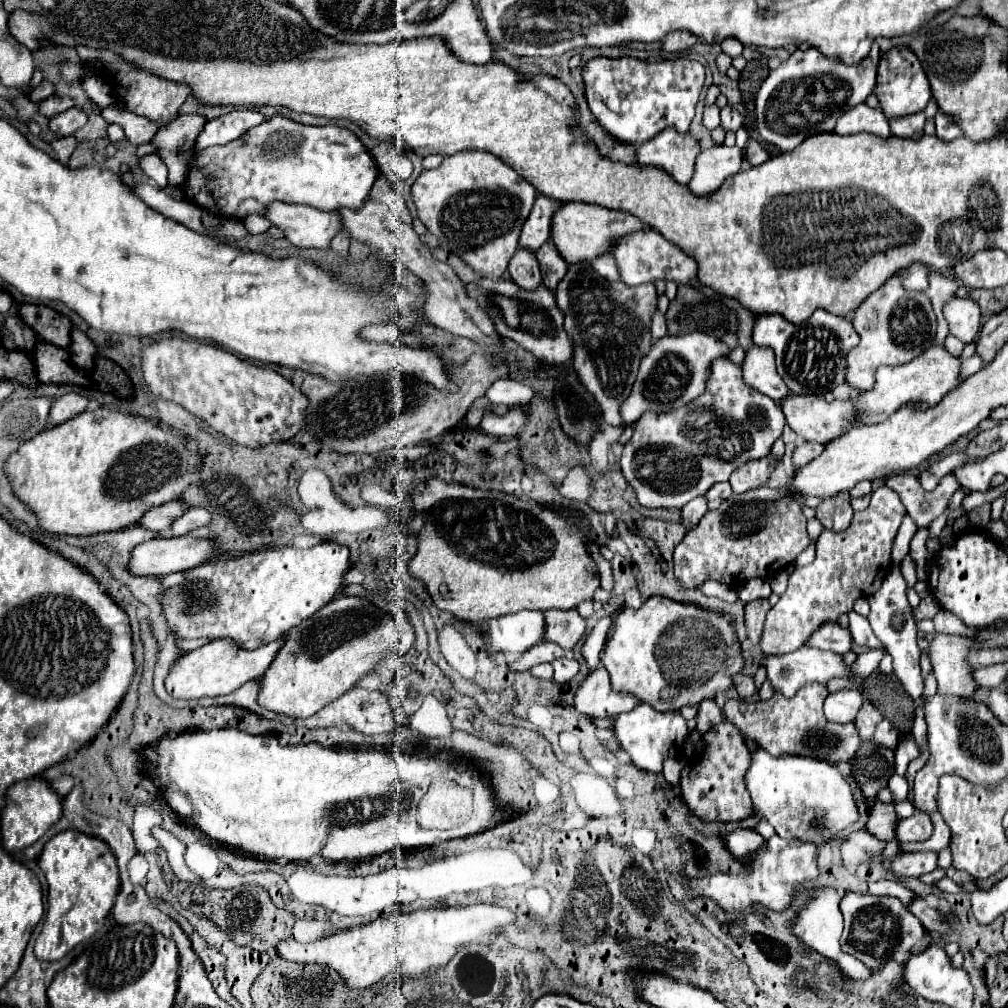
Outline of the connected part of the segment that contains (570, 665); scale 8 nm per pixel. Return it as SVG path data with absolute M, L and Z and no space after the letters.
M572 657L556 659L552 663L552 667L554 667L554 681L556 683L568 683L578 673L578 661Z

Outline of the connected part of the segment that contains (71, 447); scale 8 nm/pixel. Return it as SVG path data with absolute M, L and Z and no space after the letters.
M98 407L28 439L14 455L10 455L4 473L10 479L12 491L30 507L30 511L34 511L38 525L44 531L86 537L136 525L148 509L178 499L182 489L198 479L198 463L200 453L190 451L186 439L172 429L164 429L160 423L144 417Z

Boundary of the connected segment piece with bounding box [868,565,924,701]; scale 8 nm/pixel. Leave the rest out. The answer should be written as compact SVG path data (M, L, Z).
M898 565L888 571L888 575L886 575L884 583L880 585L880 589L874 595L868 597L868 603L870 603L868 621L872 625L874 635L882 641L882 645L894 657L894 673L902 681L908 695L914 701L920 699L922 689L924 689L924 679L920 675L920 653L918 653L918 643L916 643L918 627L916 627L914 617L912 617L912 607L910 607L910 603L906 599L906 581L904 581Z

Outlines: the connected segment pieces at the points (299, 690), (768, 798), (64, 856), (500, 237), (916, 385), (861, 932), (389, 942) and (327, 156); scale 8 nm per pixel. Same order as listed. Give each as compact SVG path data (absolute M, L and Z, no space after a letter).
M338 595L306 623L286 633L274 663L258 679L258 703L294 719L310 717L346 693L362 675L368 675L388 649L404 655L412 645L414 629L404 611L396 611L396 617L392 617L366 599Z
M756 749L744 781L746 789L750 791L754 811L766 817L782 839L802 837L822 845L858 819L856 801L848 781L842 777L836 765L826 761L802 755L772 757L764 749Z
M66 829L46 841L38 865L48 881L48 913L34 953L42 961L58 961L104 925L120 887L116 857L108 843L78 829Z
M462 151L444 157L436 169L426 169L412 185L412 199L420 221L462 257L478 277L498 279L518 249L522 223L528 219L536 189L502 159L484 151Z
M930 347L922 355L914 357L910 363L898 365L898 367L878 367L874 373L874 387L870 391L862 391L852 403L858 415L858 421L864 425L880 423L888 419L896 409L910 405L910 403L938 403L946 393L956 389L960 385L958 379L960 371L960 359L952 357L944 347Z
M846 893L840 901L840 909L844 915L844 931L842 931L842 949L862 961L868 969L876 971L886 961L906 963L912 955L926 951L932 943L930 933L922 927L920 919L910 915L904 903L896 897L874 897L870 893Z
M468 905L468 907L430 907L410 913L396 913L386 919L376 919L366 925L354 925L336 935L322 937L310 943L286 939L278 943L278 955L298 963L320 963L336 969L350 989L364 989L382 981L388 973L400 971L402 977L418 977L434 967L444 967L460 945L490 943L490 935L498 935L514 921L512 911L498 905Z
M282 115L256 125L242 139L226 143L222 147L210 147L200 151L192 159L192 169L188 171L186 181L182 183L186 199L198 203L200 207L222 215L222 217L248 217L264 215L270 201L284 201L294 205L308 205L320 211L336 211L340 207L358 209L366 201L376 177L378 165L362 145L362 141L344 127L326 125L326 127L308 127L296 121L290 121Z

